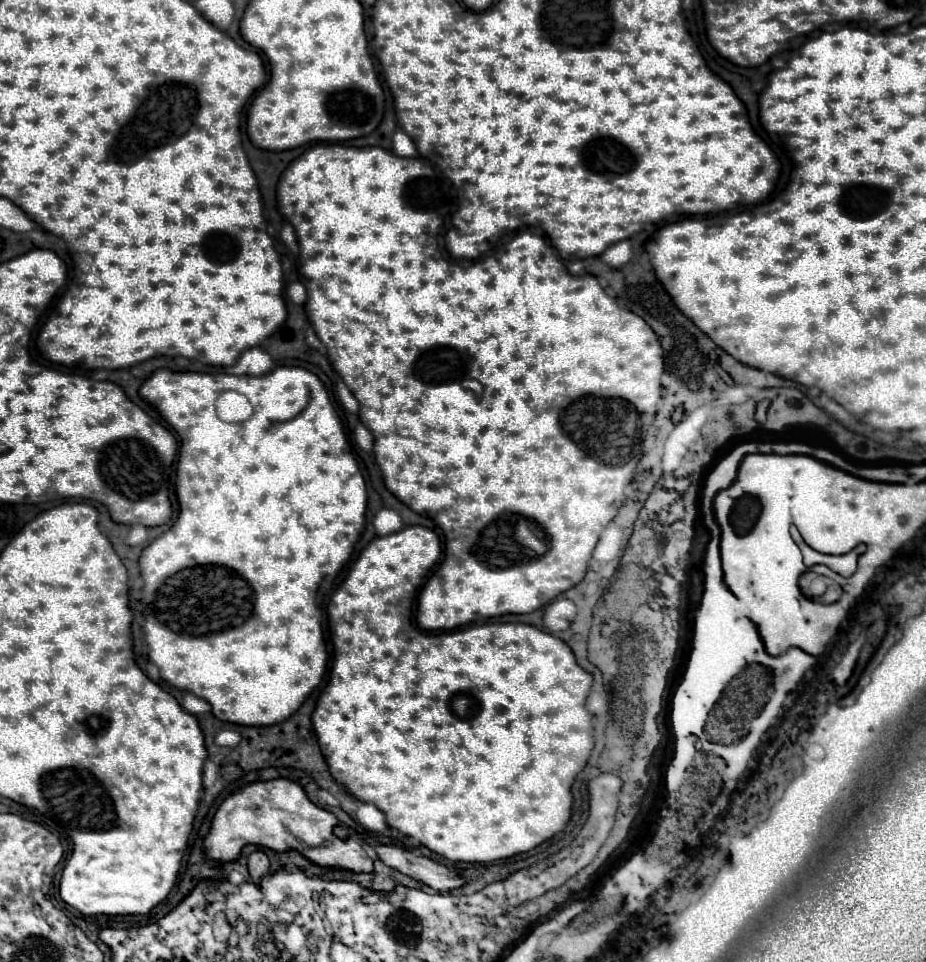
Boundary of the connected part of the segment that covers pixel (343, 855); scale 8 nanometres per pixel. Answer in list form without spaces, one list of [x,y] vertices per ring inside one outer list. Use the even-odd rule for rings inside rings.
[[[290,779],[256,781],[230,793],[222,801],[204,841],[204,851],[214,861],[236,861],[246,843],[258,843],[278,853],[294,849],[318,867],[372,873],[374,859],[368,855],[366,845],[352,835],[346,839],[336,837],[334,827],[338,827],[338,819],[330,811],[316,807],[298,783]]]

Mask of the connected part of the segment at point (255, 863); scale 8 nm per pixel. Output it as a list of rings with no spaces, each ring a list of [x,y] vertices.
[[[254,851],[248,857],[248,871],[250,871],[250,879],[258,885],[262,881],[264,875],[270,873],[270,861],[262,851]]]

